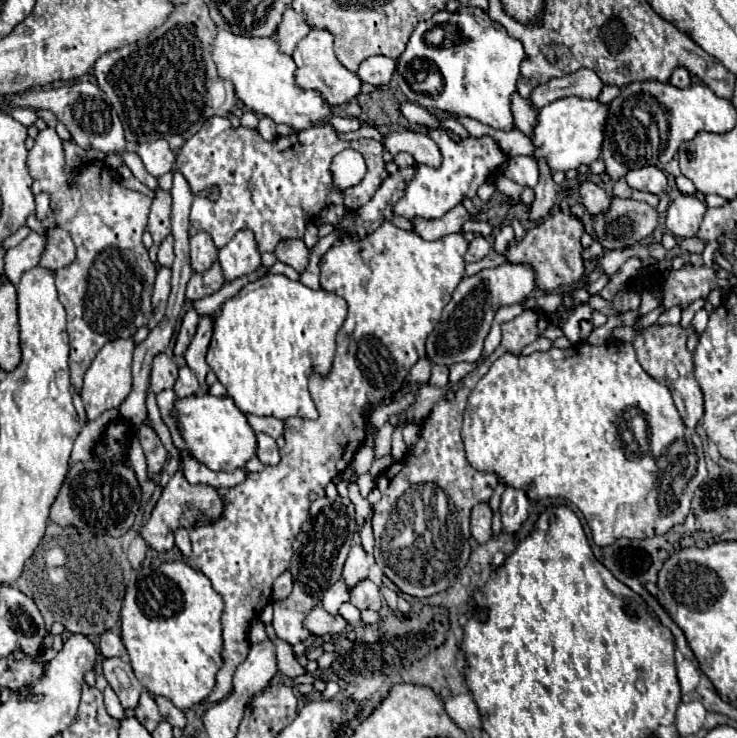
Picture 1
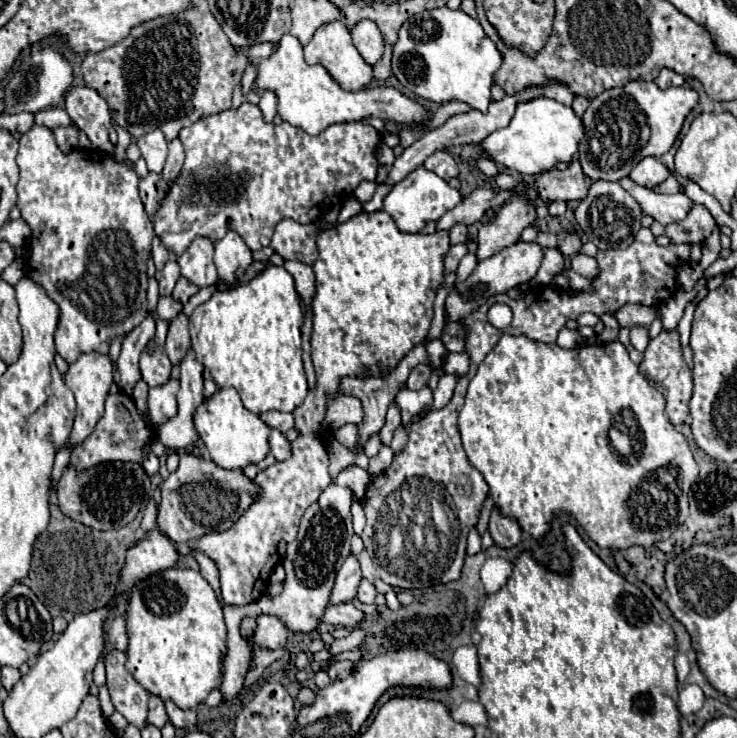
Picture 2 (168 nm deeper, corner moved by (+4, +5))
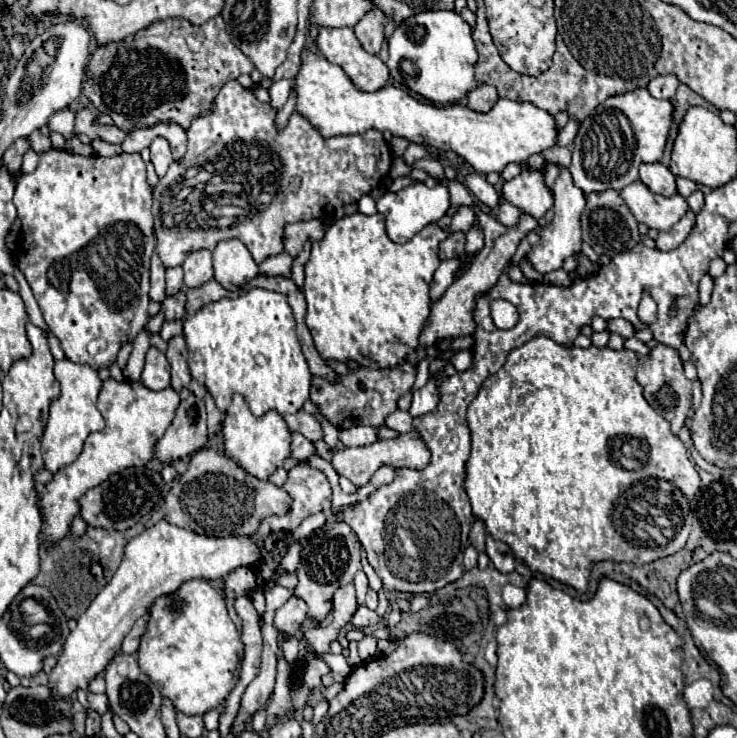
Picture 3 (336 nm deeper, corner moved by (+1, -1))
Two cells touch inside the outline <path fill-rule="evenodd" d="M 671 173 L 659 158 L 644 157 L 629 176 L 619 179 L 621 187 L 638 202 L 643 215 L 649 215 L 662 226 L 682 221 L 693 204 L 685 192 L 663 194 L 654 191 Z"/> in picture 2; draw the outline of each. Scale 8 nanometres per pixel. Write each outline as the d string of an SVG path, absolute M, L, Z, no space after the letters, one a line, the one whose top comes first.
M644 157L629 173L630 179L642 187L654 188L670 176L672 172L657 157Z
M630 176L619 179L619 184L638 202L643 215L649 215L662 226L682 221L692 208L693 203L685 192L657 193L649 187L636 184L634 180L630 179Z

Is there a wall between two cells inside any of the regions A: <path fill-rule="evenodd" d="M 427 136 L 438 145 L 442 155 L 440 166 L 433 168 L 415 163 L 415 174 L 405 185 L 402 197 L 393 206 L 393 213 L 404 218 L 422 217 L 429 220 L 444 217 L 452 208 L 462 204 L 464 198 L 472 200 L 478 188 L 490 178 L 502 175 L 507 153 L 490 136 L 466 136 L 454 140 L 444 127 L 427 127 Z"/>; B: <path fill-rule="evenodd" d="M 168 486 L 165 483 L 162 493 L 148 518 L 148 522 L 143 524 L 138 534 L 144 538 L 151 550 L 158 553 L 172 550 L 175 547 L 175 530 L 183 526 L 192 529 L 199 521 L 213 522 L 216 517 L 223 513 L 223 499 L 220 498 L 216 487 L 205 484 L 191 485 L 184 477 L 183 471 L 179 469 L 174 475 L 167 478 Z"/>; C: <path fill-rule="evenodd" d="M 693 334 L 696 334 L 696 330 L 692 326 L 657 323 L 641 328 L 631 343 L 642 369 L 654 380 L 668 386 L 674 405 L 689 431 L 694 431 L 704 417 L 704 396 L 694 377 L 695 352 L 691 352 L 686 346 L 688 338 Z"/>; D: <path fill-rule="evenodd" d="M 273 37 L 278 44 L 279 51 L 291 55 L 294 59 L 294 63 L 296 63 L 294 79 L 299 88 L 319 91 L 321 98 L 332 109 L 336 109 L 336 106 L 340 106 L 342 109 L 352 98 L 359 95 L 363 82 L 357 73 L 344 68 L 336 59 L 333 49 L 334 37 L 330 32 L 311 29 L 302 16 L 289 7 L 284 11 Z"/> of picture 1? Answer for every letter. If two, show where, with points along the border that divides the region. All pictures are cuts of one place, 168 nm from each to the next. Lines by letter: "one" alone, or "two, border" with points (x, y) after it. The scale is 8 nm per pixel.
A: one
B: one
C: one
D: two, border (310, 28), (307, 34), (295, 45), (291, 54)

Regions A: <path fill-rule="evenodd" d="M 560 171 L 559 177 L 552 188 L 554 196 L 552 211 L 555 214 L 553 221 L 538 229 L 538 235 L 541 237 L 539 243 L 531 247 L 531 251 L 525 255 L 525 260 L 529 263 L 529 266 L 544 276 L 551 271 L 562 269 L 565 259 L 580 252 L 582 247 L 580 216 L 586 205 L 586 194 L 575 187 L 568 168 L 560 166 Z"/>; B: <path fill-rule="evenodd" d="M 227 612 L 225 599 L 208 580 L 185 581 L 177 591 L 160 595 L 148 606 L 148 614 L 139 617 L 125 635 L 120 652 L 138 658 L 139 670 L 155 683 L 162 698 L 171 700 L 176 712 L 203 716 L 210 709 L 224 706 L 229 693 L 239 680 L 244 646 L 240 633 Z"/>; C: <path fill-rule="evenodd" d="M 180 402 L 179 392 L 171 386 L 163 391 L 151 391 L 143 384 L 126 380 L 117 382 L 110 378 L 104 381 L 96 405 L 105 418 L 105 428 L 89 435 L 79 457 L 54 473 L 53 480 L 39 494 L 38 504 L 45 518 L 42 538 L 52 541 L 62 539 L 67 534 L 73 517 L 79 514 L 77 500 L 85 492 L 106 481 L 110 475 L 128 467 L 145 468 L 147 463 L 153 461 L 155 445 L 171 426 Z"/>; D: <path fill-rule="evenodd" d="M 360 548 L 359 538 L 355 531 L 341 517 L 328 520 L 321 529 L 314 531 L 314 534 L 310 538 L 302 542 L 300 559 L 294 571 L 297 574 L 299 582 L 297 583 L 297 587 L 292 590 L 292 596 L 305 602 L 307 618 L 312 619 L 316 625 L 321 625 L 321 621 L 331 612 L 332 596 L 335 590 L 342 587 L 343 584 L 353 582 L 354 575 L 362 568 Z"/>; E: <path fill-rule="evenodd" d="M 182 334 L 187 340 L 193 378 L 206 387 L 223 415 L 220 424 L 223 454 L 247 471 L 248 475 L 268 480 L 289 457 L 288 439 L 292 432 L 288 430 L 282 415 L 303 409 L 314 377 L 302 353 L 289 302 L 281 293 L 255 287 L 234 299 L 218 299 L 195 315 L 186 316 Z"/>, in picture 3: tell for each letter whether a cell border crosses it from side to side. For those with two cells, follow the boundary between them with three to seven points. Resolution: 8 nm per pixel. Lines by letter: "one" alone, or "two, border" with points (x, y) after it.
A: one
B: two, border (148, 614), (146, 626), (140, 636), (135, 653), (136, 655)
C: one
D: one
E: two, border (222, 414), (237, 393), (256, 416), (269, 410), (275, 410), (281, 415)

